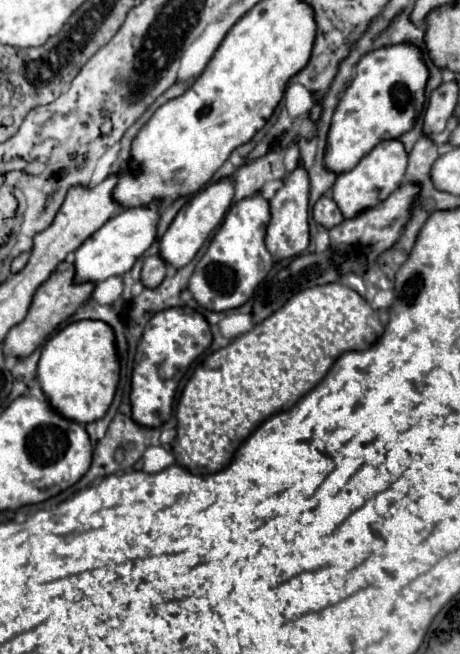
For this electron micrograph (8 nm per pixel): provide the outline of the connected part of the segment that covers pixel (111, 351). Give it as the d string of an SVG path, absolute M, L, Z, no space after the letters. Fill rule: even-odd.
M78 320L56 332L38 362L38 382L56 412L78 424L100 420L116 394L120 380L120 362L116 356L116 336L102 320Z

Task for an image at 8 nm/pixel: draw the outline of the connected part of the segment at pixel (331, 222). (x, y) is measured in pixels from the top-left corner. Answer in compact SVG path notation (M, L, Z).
M322 196L322 198L314 204L312 216L314 216L314 220L316 220L318 224L322 224L324 228L334 228L334 226L338 226L338 224L344 220L344 216L342 216L342 212L338 210L336 202L334 202L332 198L326 198L326 196Z

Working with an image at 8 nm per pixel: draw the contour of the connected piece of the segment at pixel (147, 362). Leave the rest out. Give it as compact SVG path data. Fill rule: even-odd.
M186 306L168 308L158 314L146 324L144 336L138 344L138 352L134 358L134 372L132 372L132 416L138 424L158 428L162 426L172 414L172 402L176 394L174 376L180 368L190 366L206 348L212 344L212 332L206 318Z

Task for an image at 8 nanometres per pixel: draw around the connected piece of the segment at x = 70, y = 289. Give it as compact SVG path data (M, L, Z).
M64 260L52 272L52 276L36 290L26 318L8 332L4 340L4 354L20 356L20 358L32 354L58 328L58 324L66 322L90 298L92 290L94 290L94 284L72 284L72 260Z

